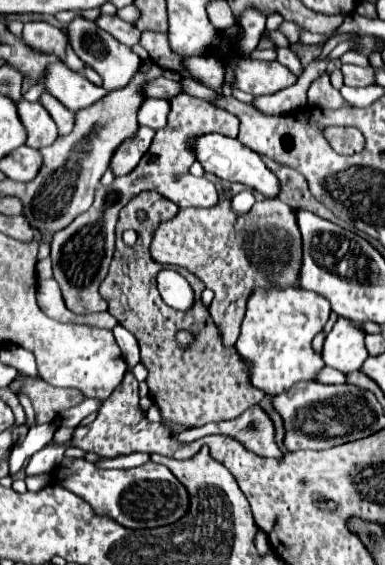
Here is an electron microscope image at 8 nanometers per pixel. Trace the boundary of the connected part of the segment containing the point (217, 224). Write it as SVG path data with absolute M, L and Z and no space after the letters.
M224 199L208 209L180 209L174 219L160 223L150 243L150 257L156 263L188 269L216 293L212 319L218 325L222 345L232 347L238 339L240 323L246 311L246 295L250 295L252 289L282 289L298 283L302 237L294 209L280 199L254 203L254 207L244 215L236 215L232 211L232 201Z

